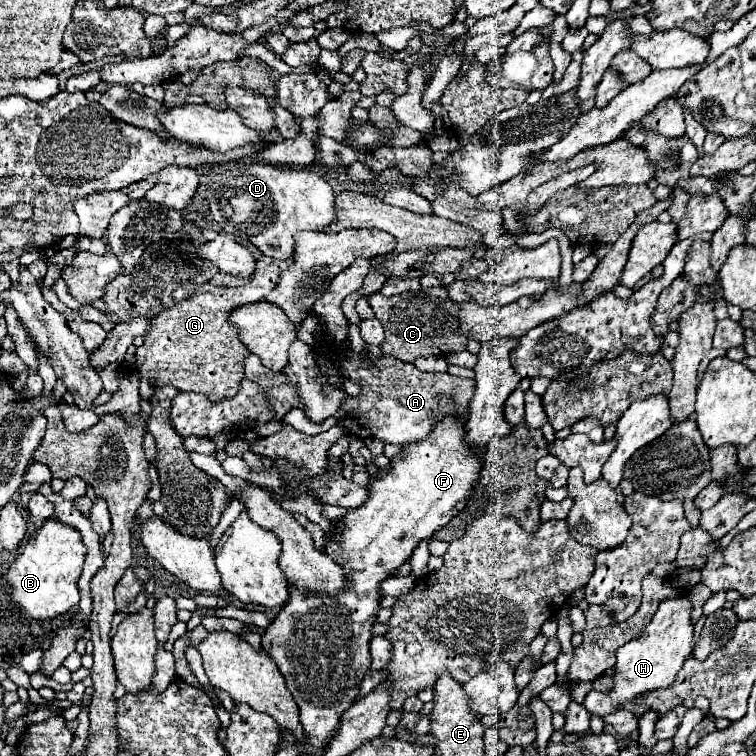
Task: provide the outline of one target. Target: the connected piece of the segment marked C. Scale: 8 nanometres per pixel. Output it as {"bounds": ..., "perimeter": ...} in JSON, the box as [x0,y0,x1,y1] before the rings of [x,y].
{"bounds":[368,287,468,361],"perimeter":[[[430,287],[418,291],[406,291],[400,295],[384,297],[382,293],[374,293],[368,297],[376,319],[382,321],[384,341],[380,349],[386,355],[392,355],[402,361],[416,361],[418,357],[444,357],[454,351],[464,351],[468,345],[468,337],[460,331],[458,309],[460,303],[448,297],[446,287]]]}

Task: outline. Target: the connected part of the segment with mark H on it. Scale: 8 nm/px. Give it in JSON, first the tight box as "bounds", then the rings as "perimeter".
{"bounds":[584,597,694,717],"perimeter":[[[688,597],[662,601],[652,621],[644,627],[644,631],[618,649],[616,667],[612,675],[614,679],[612,689],[608,693],[590,691],[584,699],[584,707],[592,709],[592,715],[604,717],[608,713],[622,709],[626,703],[632,703],[646,693],[652,693],[656,689],[666,689],[674,681],[676,673],[680,671],[682,663],[686,661],[686,657],[692,653],[694,647],[692,645],[694,627],[690,625],[690,609],[692,605]]]}

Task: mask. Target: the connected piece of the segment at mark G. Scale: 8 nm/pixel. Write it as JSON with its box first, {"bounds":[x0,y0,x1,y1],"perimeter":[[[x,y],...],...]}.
{"bounds":[134,257,294,401],"perimeter":[[[262,257],[256,265],[256,271],[250,279],[250,283],[240,285],[240,287],[214,287],[210,283],[204,283],[196,287],[196,291],[182,303],[162,311],[160,315],[154,317],[150,331],[144,335],[144,345],[136,349],[136,367],[134,373],[138,377],[146,377],[154,387],[162,385],[174,385],[180,391],[194,391],[202,393],[212,401],[222,401],[224,397],[234,397],[240,389],[240,381],[244,379],[244,361],[250,355],[246,351],[246,345],[242,345],[238,337],[238,329],[230,325],[230,313],[242,305],[250,303],[260,303],[266,299],[266,293],[274,289],[278,283],[278,277],[282,275],[282,269],[288,269],[294,261],[292,259],[272,259],[272,257]]]}

